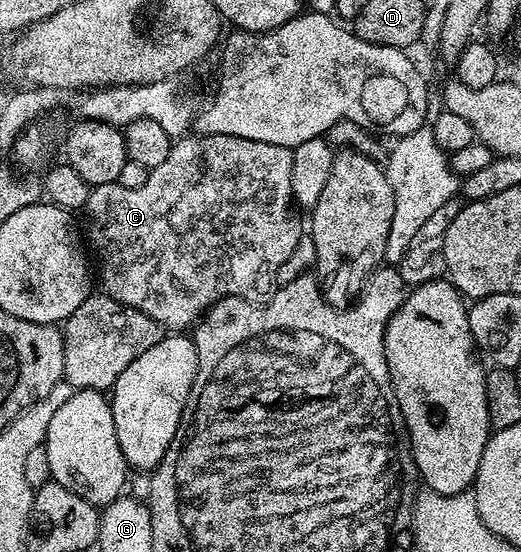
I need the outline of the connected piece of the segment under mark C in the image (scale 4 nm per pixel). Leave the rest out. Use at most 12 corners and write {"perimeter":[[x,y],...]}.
{"perimeter":[[182,137],[100,185],[101,290],[178,333],[304,234],[291,148]]}

